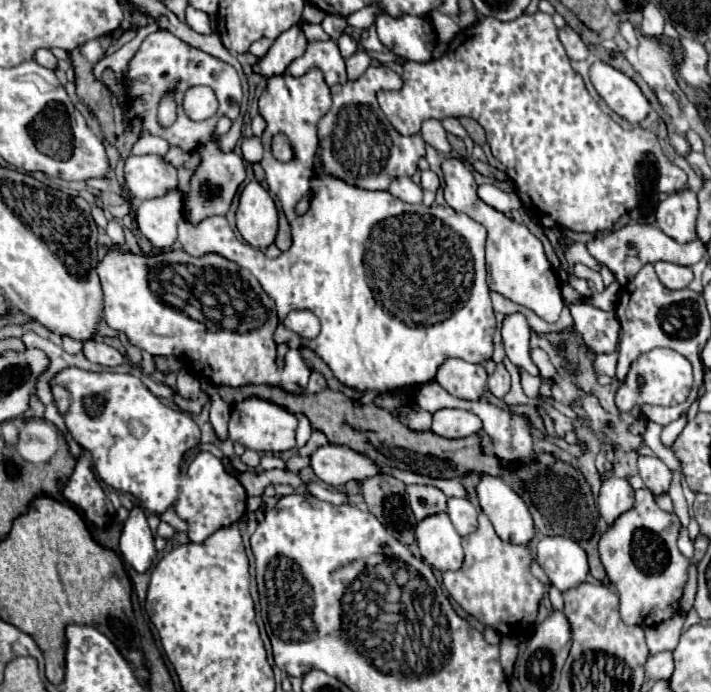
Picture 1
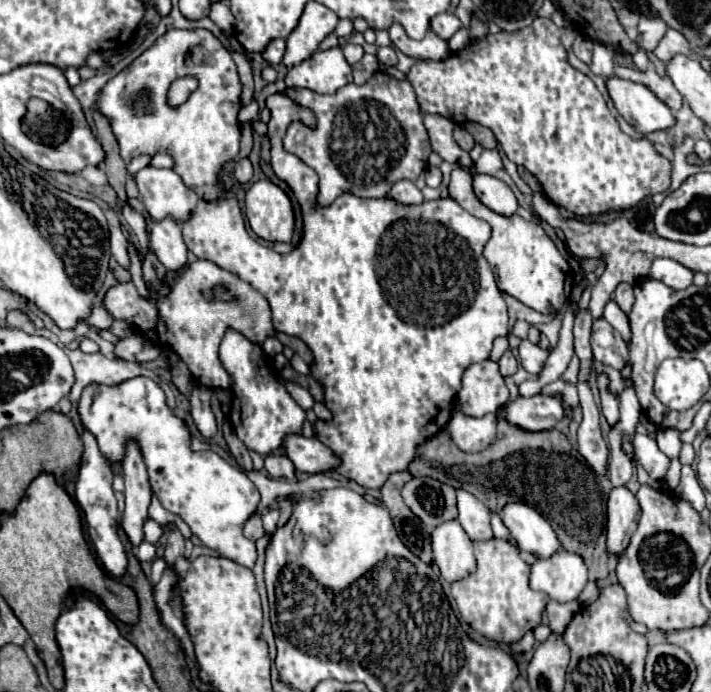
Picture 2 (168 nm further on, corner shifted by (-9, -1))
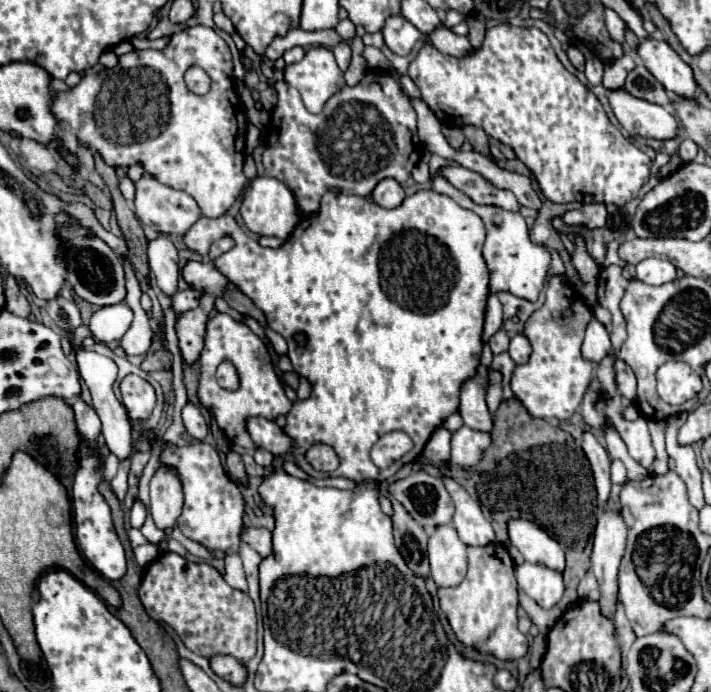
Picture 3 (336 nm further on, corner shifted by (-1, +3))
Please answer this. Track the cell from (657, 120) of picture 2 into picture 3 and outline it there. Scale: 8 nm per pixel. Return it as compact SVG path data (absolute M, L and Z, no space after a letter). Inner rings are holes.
M625 90L609 92L609 102L617 120L631 136L671 140L679 132L677 118L671 112L667 112L663 106L637 100L629 96L629 92Z

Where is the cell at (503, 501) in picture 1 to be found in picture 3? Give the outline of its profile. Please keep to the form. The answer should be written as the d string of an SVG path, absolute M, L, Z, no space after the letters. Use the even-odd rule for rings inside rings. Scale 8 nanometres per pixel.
M511 520L509 540L527 562L541 564L557 572L565 570L565 554L561 546L551 536L541 532L541 528L529 524L529 520Z

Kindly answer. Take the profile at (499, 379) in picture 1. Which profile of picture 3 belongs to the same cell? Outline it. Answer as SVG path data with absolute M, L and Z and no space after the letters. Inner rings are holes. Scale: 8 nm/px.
M501 328L501 330L497 330L497 332L491 336L491 340L489 340L489 346L491 346L493 354L505 352L505 350L507 350L507 346L509 346L509 336L507 336L507 332L505 332L503 328Z

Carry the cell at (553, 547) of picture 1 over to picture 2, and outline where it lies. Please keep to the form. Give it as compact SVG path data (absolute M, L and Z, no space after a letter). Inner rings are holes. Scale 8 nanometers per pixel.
M559 548L551 558L531 566L531 588L545 592L551 600L577 600L589 582L589 568L579 554Z

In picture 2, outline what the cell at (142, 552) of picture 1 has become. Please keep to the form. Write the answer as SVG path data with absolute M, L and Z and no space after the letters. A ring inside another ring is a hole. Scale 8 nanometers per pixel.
M137 444L127 446L125 460L121 462L123 478L125 478L125 510L123 510L123 530L137 548L143 540L143 526L149 520L149 504L151 504L151 486L147 478L147 468L141 460Z

